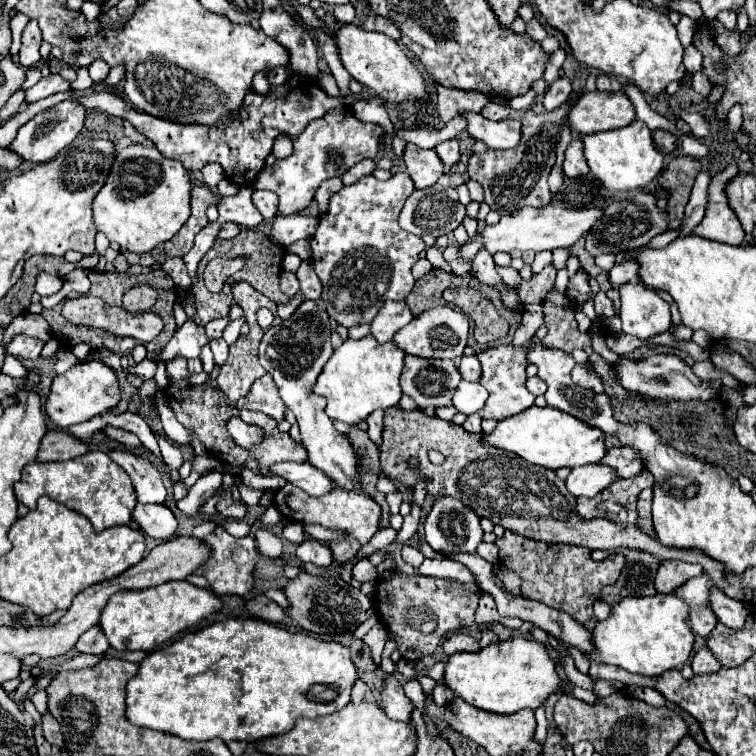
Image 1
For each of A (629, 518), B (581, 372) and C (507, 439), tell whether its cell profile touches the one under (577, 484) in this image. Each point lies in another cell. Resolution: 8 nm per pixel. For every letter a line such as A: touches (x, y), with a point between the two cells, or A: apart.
A: touches (599, 492)
B: apart
C: touches (584, 465)

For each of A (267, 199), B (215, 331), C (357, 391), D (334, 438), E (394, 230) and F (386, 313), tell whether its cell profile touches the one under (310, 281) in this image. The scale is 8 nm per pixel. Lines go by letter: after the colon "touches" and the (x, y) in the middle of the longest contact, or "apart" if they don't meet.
A: apart
B: apart
C: apart
D: touches (313, 300)
E: touches (318, 278)
F: apart

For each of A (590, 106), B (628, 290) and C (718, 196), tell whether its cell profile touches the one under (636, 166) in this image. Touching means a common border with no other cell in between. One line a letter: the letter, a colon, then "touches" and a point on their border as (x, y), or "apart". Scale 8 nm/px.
A: touches (608, 129)
B: apart
C: apart

